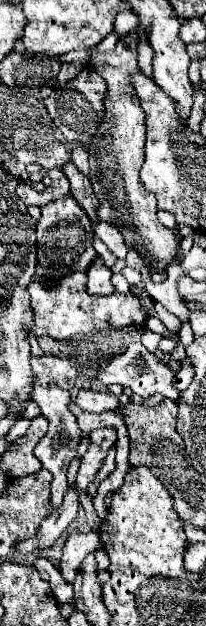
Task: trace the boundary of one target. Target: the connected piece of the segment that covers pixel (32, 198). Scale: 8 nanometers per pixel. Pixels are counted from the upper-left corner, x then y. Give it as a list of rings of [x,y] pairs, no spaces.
[[[17,178],[19,184],[17,184],[17,194],[25,194],[27,198],[27,206],[45,206],[49,202],[53,202],[53,190],[47,188],[43,192],[37,192],[33,186],[27,186],[23,178]]]

